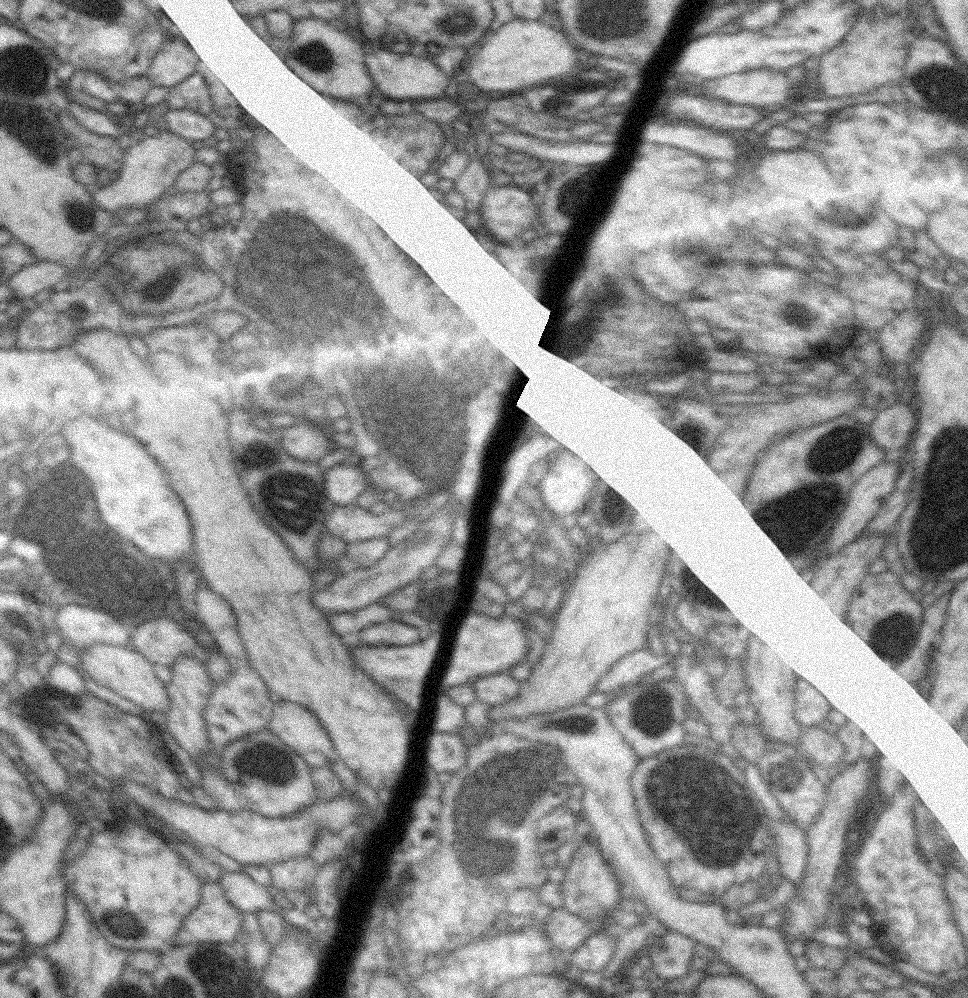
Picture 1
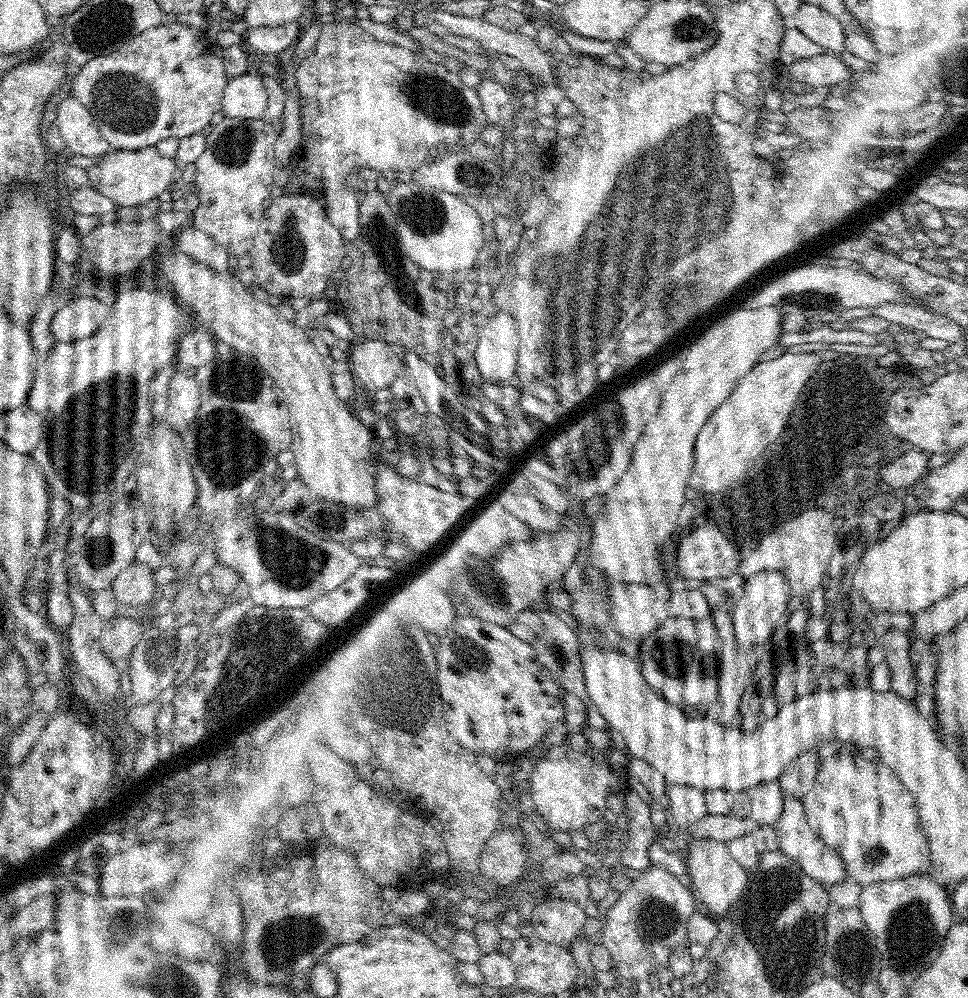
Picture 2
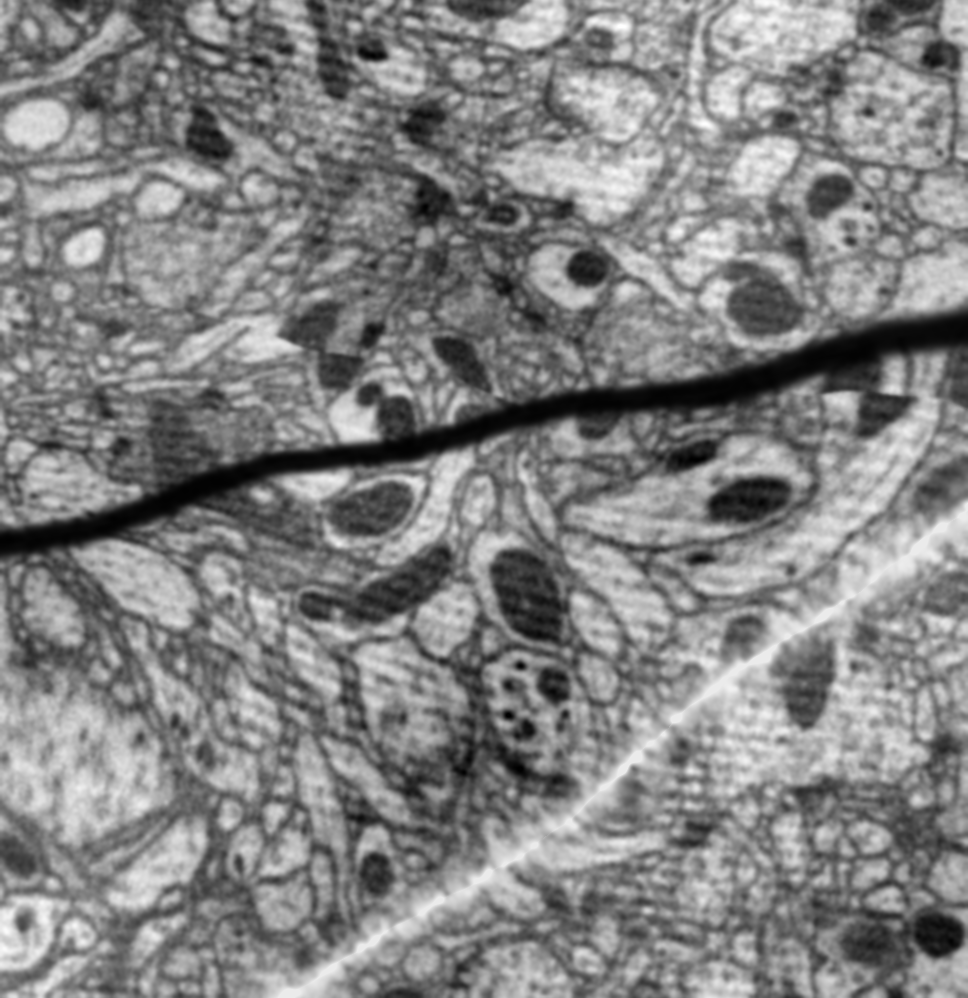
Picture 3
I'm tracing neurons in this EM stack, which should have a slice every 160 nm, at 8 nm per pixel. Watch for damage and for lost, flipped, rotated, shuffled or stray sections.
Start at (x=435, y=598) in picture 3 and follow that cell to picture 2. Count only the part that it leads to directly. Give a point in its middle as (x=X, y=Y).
(x=682, y=751)

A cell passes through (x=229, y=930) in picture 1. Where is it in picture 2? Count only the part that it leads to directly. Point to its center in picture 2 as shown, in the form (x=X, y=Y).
(x=793, y=835)

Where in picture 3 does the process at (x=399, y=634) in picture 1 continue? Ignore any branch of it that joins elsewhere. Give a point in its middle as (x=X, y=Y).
(x=480, y=500)

